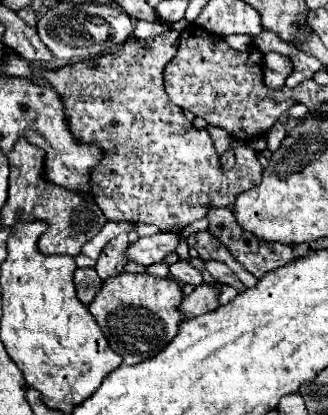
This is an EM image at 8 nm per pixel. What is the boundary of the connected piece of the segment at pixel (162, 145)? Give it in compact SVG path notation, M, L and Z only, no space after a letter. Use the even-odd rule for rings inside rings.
M168 30L166 34L154 38L128 38L120 50L104 54L94 60L82 60L66 64L58 70L48 70L44 76L60 90L66 112L70 116L72 134L82 142L94 142L104 148L104 160L100 168L92 172L92 192L96 204L108 220L132 220L158 226L162 232L168 232L172 226L188 226L206 216L210 206L232 206L236 196L244 190L254 188L262 178L262 166L256 158L256 152L246 144L236 148L236 164L232 170L224 172L220 168L220 158L214 150L214 142L206 130L194 130L182 114L182 108L168 100L164 92L164 64L176 54L178 32Z

